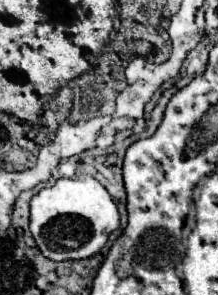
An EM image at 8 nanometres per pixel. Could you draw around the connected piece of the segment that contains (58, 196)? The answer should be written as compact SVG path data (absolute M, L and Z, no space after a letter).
M92 176L60 178L54 186L42 188L30 202L32 236L40 252L56 262L96 256L118 226L120 214L110 192Z

